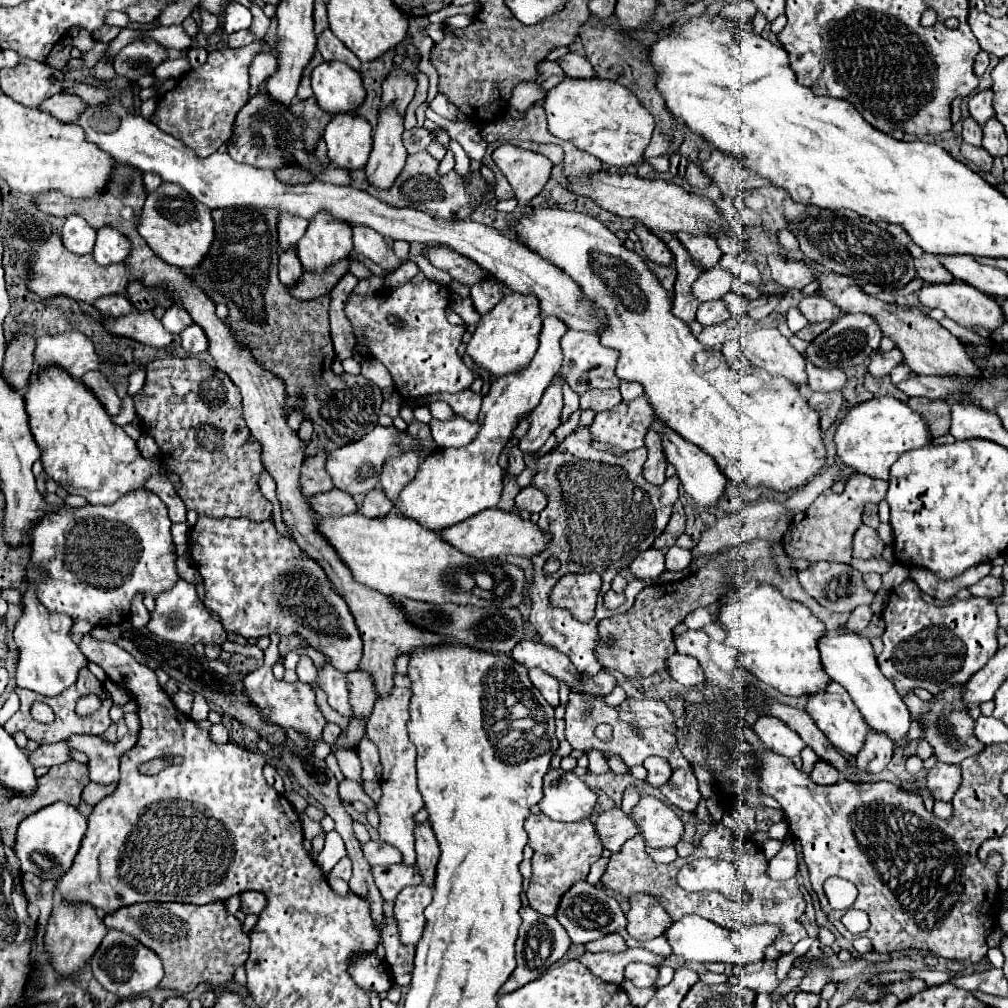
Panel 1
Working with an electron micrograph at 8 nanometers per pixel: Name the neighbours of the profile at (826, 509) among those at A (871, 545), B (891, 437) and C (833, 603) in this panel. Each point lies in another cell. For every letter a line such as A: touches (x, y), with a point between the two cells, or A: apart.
A: touches (852, 539)
B: touches (872, 477)
C: touches (830, 561)

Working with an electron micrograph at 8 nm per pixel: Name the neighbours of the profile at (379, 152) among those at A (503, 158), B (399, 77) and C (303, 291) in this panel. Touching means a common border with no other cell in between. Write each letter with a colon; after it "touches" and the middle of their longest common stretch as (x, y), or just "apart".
A: apart
B: touches (392, 107)
C: apart

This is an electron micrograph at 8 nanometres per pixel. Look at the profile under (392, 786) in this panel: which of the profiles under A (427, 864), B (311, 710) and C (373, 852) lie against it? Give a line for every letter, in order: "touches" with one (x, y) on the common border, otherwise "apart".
A: touches (414, 843)
B: apart
C: touches (394, 847)

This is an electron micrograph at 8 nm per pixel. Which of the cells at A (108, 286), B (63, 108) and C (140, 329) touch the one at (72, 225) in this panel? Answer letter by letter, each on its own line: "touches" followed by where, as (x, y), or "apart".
A: touches (71, 251)
B: apart
C: apart

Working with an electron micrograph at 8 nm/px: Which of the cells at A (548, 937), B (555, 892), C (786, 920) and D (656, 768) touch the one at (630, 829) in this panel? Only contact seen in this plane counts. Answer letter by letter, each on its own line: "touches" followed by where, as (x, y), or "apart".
A: apart
B: touches (596, 834)
C: touches (624, 843)
D: apart

